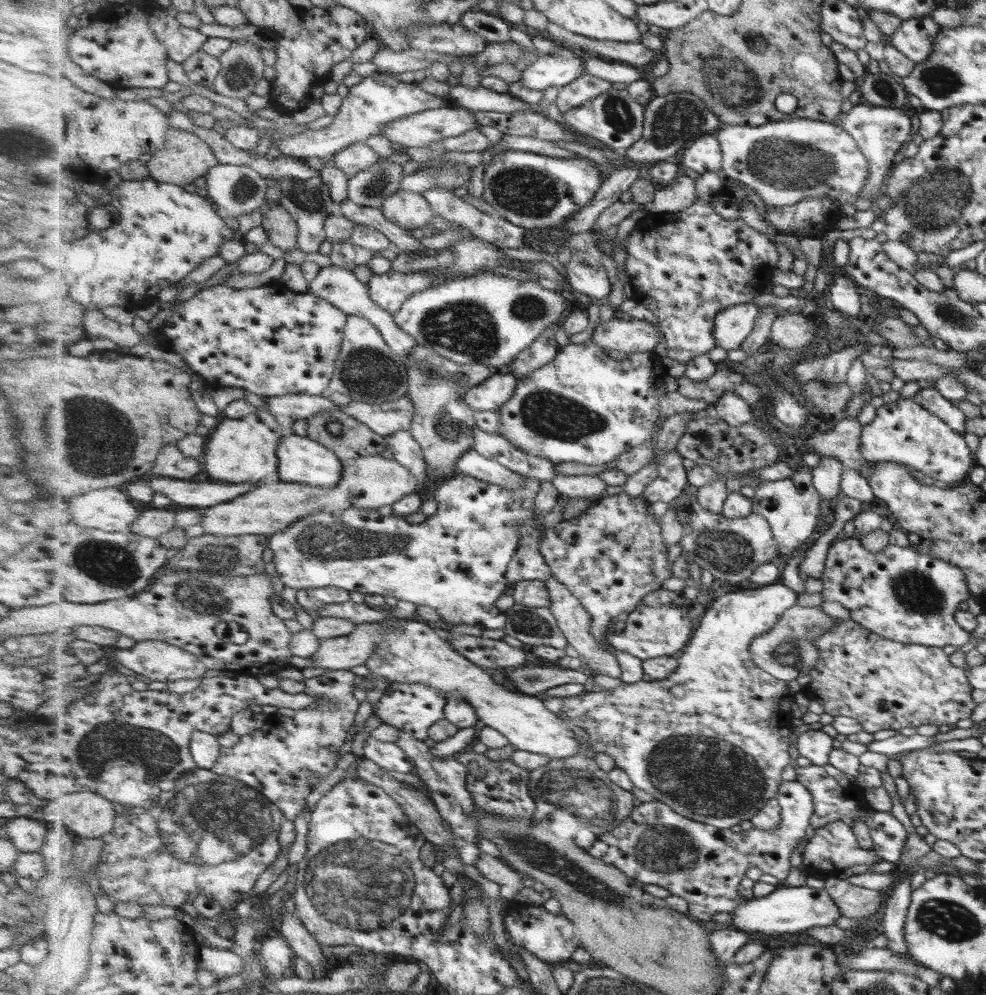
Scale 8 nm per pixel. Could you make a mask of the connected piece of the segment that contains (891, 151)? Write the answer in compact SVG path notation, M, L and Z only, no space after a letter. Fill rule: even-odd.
M862 101L853 105L847 113L841 114L839 117L842 118L841 126L845 132L852 136L852 139L856 141L857 148L868 159L868 183L865 184L864 191L860 192L859 198L873 201L881 190L881 184L884 184L884 179L893 167L895 152L901 148L903 142L908 143L910 140L909 134L912 129L909 117L903 113L902 109L868 105Z

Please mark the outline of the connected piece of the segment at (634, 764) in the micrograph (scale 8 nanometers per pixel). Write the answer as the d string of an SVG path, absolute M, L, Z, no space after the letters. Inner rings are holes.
M781 582L773 583L770 585L765 586L754 586L754 585L746 585L739 591L730 591L728 593L725 593L718 598L711 599L710 604L704 611L704 614L701 615L701 623L696 628L696 631L694 632L694 635L692 636L692 639L689 641L688 646L682 651L682 655L678 657L679 659L679 666L675 669L675 672L673 674L670 674L666 679L661 680L655 680L651 678L651 680L648 682L647 680L642 680L639 682L634 682L635 684L625 684L621 682L620 686L617 686L617 688L613 688L613 690L604 690L601 692L592 692L588 691L583 694L579 694L579 696L573 696L573 697L567 697L564 700L564 707L563 712L565 714L569 714L568 718L571 718L572 720L577 720L577 726L581 726L581 728L585 728L587 732L589 732L589 736L591 736L591 740L589 740L589 744L591 744L591 748L595 750L595 752L604 752L605 754L611 756L614 759L615 765L619 768L622 768L627 772L627 774L632 778L633 784L640 788L641 790L644 790L645 792L651 794L655 799L663 801L665 804L668 804L673 810L677 811L678 813L681 813L683 816L688 816L690 819L698 820L707 824L712 824L713 826L716 826L717 828L726 828L729 830L737 829L737 825L741 820L749 820L751 821L753 816L756 814L759 814L763 808L765 808L765 805L771 798L775 798L777 796L778 791L780 790L781 783L783 783L783 770L785 768L789 768L789 764L793 764L793 759L795 756L802 756L810 760L811 763L820 764L822 761L825 760L825 755L827 751L827 746L831 743L831 741L834 739L833 737L829 736L829 734L826 734L825 732L821 731L820 728L817 726L810 727L807 731L804 733L801 733L799 735L793 734L793 701L794 701L794 693L791 692L791 688L789 688L789 684L787 684L787 681L781 679L777 679L776 676L771 676L771 674L768 674L766 670L761 670L760 665L756 663L755 660L753 660L752 657L752 651L751 651L751 643L753 642L753 639L756 636L759 636L761 633L764 633L765 631L771 630L777 622L781 620L781 617L783 616L783 613L792 606L795 606L797 604L797 595L798 593L793 591L791 588L788 588L785 586L785 584ZM675 686L680 686L685 691L684 696L675 696L673 692L671 692L671 688L675 688Z

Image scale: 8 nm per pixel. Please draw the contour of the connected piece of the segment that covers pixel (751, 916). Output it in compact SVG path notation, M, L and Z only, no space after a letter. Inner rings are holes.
M809 886L777 887L768 896L745 900L745 903L739 905L733 914L728 915L734 928L741 932L772 936L783 933L805 933L819 926L834 926L835 920L839 917L841 910L837 908L835 900L829 896L827 889L813 889Z

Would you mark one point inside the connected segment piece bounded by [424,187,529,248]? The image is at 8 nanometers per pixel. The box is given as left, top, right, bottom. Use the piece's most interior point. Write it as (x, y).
(494, 229)

